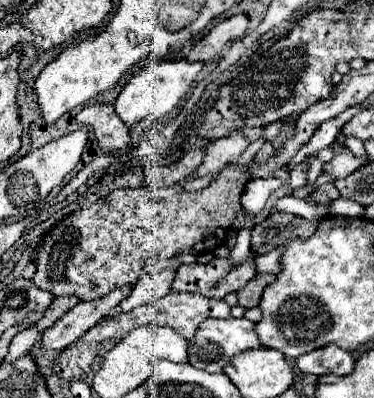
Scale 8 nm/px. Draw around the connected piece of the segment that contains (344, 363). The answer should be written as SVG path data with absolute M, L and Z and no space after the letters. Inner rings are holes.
M327 344L325 348L317 348L313 352L307 352L305 356L299 356L295 360L297 368L303 374L315 374L315 376L323 376L323 374L337 374L337 376L345 376L353 372L353 356L333 344Z

